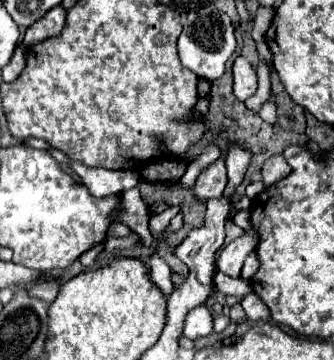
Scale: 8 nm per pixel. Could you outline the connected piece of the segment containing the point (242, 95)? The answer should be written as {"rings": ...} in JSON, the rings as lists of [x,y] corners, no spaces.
{"rings":[[[238,57],[234,61],[234,95],[240,99],[240,101],[246,101],[248,97],[252,97],[258,89],[258,77],[256,77],[256,71],[252,69],[252,65],[248,63],[248,59],[244,57]]]}

